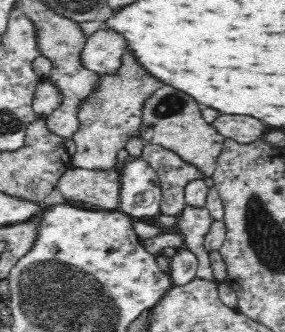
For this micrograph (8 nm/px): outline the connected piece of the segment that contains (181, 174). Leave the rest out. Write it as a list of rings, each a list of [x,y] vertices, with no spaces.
[[[147,144],[141,158],[149,163],[159,177],[161,184],[160,212],[178,217],[184,209],[185,185],[193,179],[200,179],[201,171],[188,165],[177,153],[156,144]]]

